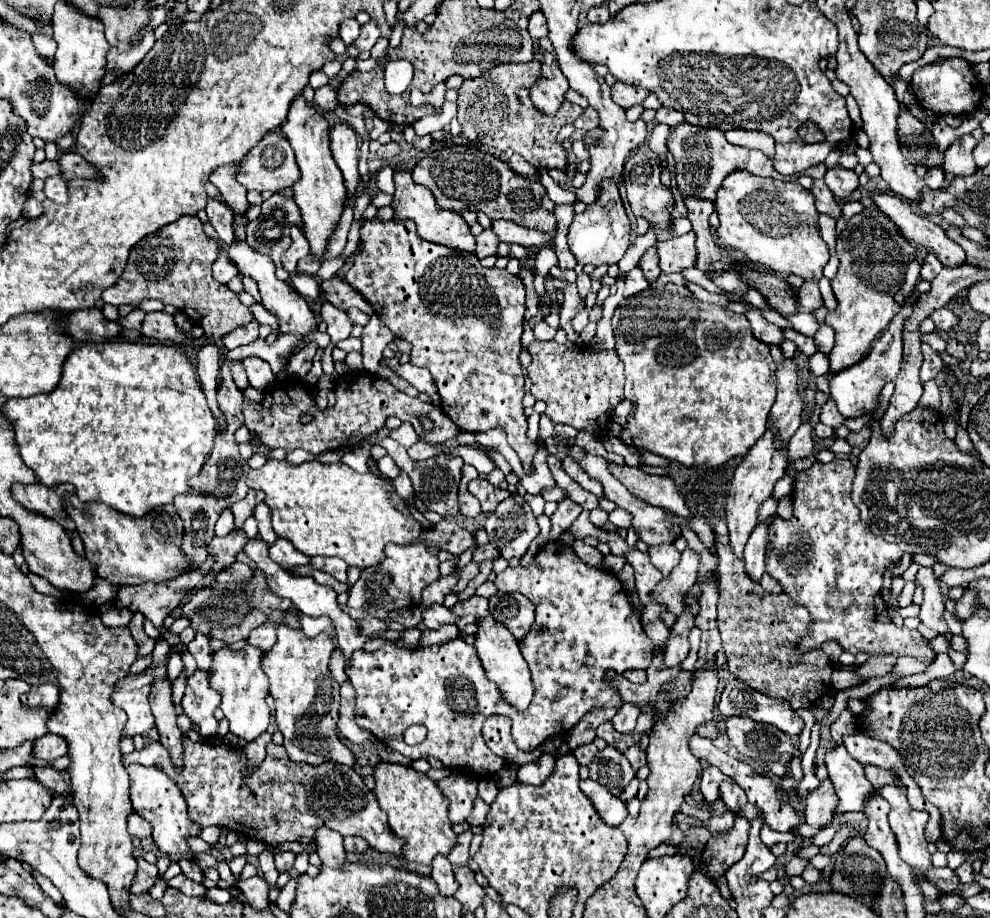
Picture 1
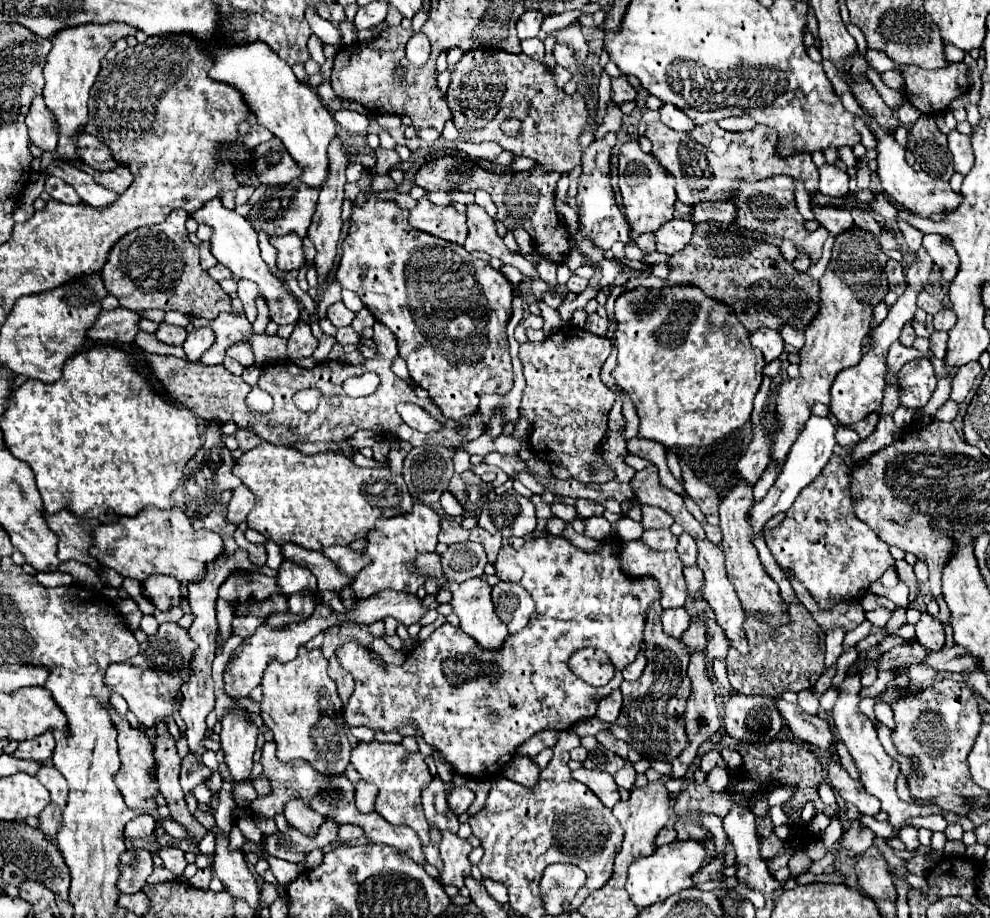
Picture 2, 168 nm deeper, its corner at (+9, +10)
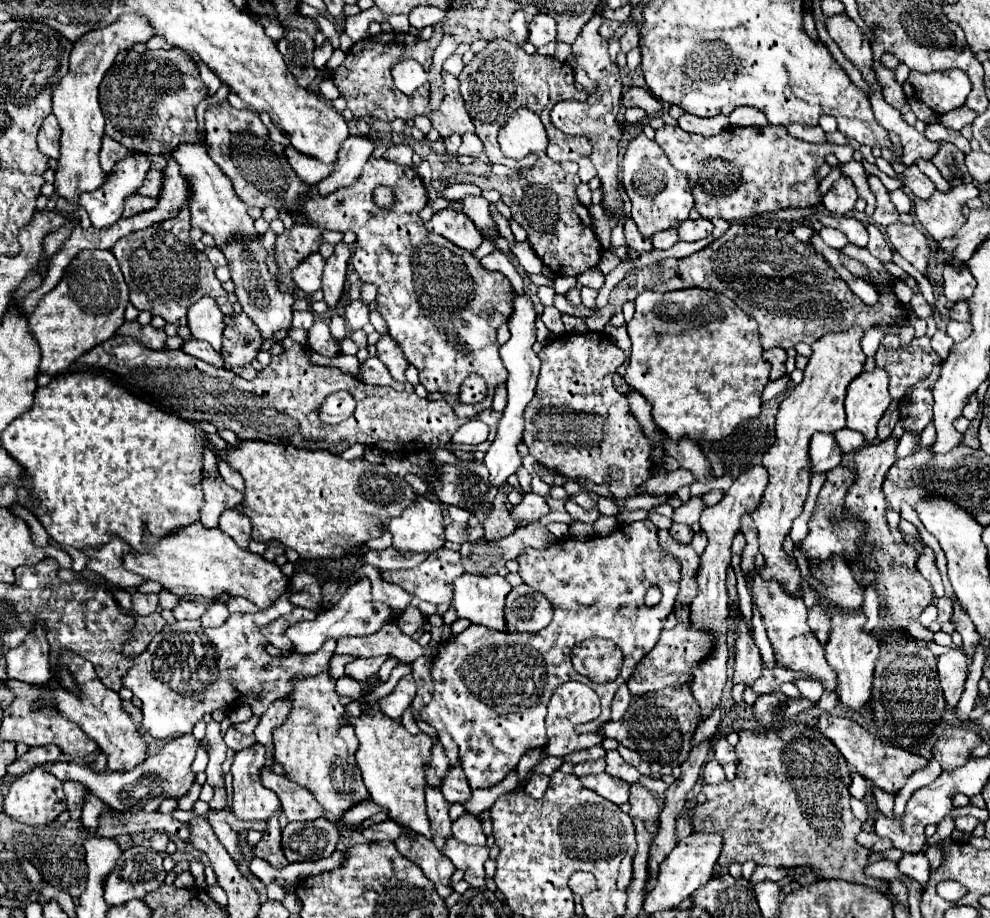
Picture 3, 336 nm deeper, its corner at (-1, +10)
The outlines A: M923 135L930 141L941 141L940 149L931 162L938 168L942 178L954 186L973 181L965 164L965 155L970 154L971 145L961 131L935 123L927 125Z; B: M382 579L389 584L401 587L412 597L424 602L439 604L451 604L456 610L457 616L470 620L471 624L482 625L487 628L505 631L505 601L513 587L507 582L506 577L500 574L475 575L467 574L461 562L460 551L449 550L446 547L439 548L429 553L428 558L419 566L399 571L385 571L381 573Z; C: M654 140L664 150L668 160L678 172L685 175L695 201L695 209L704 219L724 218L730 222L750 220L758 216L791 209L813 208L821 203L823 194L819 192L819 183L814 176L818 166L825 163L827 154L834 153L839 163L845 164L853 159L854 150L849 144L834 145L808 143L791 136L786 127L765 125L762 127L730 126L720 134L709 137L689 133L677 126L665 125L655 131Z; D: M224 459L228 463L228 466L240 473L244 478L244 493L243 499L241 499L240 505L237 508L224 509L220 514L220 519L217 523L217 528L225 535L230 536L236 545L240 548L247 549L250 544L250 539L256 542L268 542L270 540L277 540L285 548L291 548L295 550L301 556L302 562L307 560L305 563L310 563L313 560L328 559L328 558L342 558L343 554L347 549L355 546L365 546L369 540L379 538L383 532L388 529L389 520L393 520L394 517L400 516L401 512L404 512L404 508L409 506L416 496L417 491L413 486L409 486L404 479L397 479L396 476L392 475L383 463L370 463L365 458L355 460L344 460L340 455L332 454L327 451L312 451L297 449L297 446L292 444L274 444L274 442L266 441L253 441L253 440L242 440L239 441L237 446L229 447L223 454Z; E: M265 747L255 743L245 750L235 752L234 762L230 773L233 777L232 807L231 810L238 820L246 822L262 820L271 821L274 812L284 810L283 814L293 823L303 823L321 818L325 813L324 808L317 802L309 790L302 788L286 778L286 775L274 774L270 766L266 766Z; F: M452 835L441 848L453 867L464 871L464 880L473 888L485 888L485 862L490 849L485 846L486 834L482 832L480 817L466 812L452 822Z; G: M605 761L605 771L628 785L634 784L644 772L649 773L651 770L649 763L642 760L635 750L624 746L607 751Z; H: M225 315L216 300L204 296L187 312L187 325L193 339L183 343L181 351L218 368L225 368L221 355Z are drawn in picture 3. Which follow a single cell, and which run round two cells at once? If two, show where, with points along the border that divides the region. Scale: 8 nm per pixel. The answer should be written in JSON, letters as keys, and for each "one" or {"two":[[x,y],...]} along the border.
{"A":{"two":[[941,141],[950,141],[964,155]]},"B":{"two":[[464,573],[458,575],[452,582],[451,603]]},"C":"one","D":{"two":[[235,508],[250,521],[251,538]]},"E":{"two":[[265,765],[259,770],[260,782],[276,794],[281,806]]},"F":{"two":[[452,835],[465,843],[484,846]]},"G":{"two":[[617,748],[617,751],[626,762],[643,772]]},"H":{"two":[[193,339],[207,342],[220,353]]}}

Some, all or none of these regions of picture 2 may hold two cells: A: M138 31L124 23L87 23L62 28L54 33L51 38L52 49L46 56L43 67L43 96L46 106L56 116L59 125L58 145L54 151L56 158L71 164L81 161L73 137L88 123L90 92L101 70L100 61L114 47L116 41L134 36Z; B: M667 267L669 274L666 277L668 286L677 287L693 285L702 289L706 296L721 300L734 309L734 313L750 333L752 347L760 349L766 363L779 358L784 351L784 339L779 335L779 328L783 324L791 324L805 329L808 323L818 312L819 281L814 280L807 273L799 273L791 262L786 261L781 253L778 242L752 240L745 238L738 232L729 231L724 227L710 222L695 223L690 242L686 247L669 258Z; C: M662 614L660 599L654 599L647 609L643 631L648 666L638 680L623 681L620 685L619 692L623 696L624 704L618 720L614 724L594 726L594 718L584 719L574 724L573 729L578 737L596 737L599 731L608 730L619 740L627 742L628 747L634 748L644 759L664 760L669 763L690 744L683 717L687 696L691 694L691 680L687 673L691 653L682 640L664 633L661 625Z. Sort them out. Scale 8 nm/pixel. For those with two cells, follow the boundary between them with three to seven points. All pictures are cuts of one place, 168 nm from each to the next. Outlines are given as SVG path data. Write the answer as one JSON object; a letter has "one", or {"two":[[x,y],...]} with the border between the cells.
{"A":"one","B":{"two":[[778,331],[772,327],[761,326],[749,332]]},"C":"one"}

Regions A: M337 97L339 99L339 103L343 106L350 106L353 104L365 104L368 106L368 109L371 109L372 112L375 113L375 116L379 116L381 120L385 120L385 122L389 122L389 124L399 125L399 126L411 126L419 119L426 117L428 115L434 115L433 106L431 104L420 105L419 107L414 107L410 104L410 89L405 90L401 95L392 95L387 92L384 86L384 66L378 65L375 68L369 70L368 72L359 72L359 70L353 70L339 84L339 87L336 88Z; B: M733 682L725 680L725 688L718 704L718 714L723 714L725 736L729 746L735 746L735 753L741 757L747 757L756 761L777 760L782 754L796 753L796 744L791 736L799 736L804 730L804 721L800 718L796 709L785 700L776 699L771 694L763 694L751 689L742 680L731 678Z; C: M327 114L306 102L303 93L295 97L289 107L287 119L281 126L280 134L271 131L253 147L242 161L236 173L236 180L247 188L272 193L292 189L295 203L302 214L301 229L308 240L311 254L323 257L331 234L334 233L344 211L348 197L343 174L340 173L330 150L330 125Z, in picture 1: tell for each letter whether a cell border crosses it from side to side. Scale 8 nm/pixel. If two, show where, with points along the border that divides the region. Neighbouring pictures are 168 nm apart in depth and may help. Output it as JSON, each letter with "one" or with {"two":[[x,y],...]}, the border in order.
{"A":"one","B":{"two":[[723,718],[730,715],[750,717],[753,720],[771,723],[790,737]]},"C":{"two":[[281,132],[293,150],[299,170],[299,179],[292,186],[292,189]]}}

